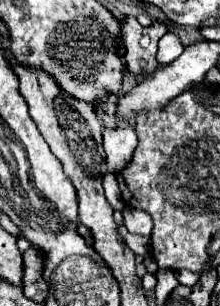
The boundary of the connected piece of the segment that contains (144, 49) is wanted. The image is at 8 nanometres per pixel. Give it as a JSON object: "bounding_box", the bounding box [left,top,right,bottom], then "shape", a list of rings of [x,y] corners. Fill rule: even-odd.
{"bounding_box":[123,17,167,77],"shape":[[[127,17],[123,21],[123,39],[127,49],[125,63],[131,75],[145,77],[159,67],[155,59],[157,43],[165,33],[167,29],[161,23],[153,23],[151,27],[141,27],[135,17]]]}

